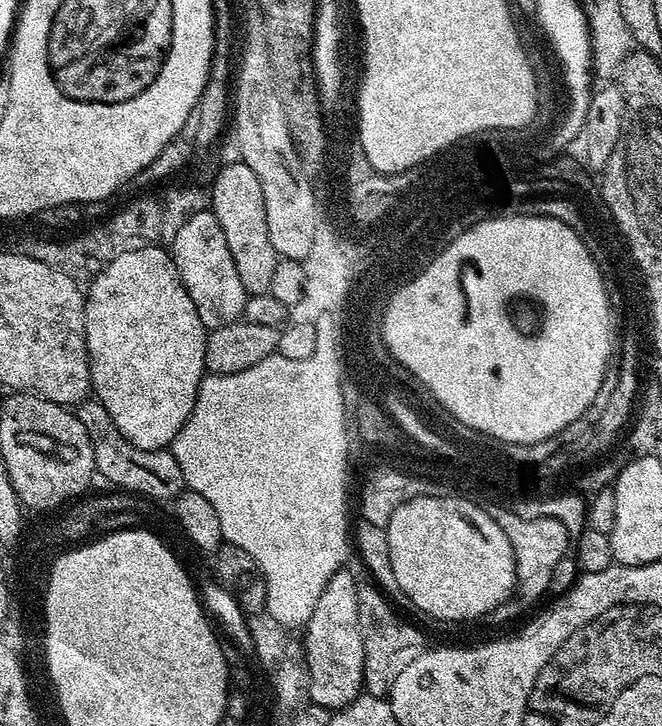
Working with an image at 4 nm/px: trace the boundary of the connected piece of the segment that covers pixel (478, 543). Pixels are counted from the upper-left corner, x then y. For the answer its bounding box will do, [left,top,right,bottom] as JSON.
[388,496,516,620]

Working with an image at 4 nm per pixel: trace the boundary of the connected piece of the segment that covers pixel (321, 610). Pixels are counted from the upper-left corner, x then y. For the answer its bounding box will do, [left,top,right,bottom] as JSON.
[302,570,364,710]

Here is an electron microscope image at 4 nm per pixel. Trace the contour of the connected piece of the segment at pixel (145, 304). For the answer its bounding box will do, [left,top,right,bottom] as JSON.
[84,246,208,450]

